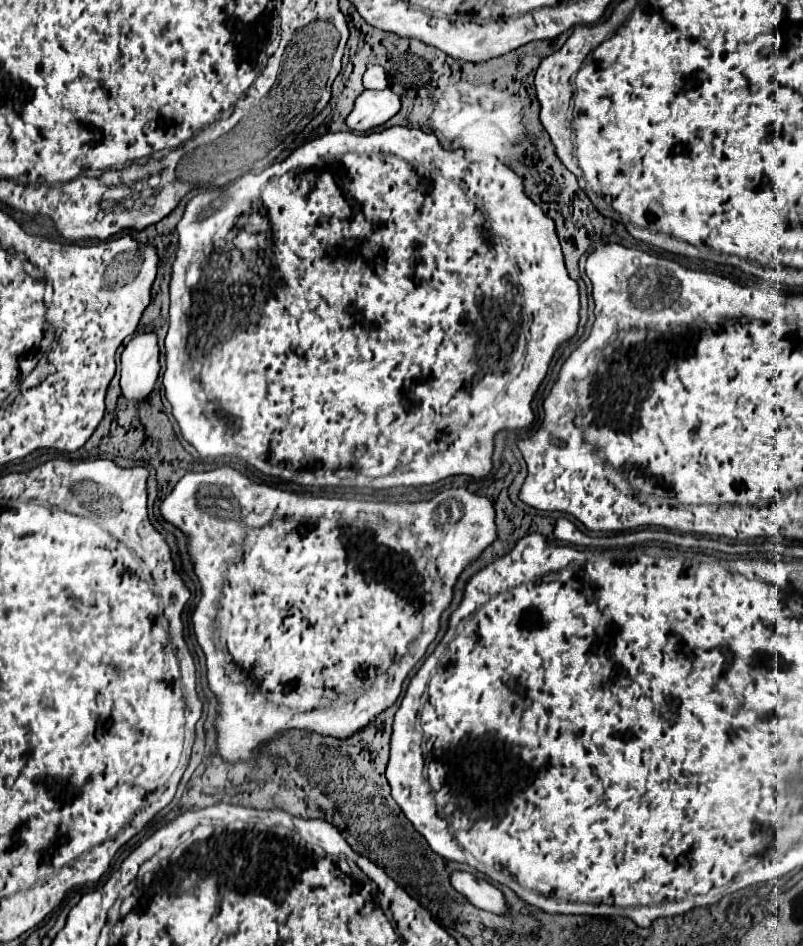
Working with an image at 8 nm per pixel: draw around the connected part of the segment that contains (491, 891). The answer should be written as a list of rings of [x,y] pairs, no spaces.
[[[456,871],[452,875],[452,885],[458,893],[462,893],[474,907],[494,913],[494,915],[508,915],[508,905],[500,889],[490,885],[484,879],[476,879],[470,873]]]

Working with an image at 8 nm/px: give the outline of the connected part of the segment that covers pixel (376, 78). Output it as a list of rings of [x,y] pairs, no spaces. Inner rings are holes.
[[[368,65],[366,73],[364,73],[364,89],[372,89],[372,91],[382,91],[388,87],[388,79],[386,79],[386,71],[380,65]]]

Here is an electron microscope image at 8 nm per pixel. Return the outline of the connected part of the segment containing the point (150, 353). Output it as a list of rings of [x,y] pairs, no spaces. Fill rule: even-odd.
[[[154,331],[140,333],[128,341],[120,357],[120,387],[126,399],[144,401],[152,395],[160,371],[160,347]]]

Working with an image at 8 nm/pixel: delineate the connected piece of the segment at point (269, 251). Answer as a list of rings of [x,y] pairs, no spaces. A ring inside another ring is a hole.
[[[390,127],[376,133],[328,133],[324,137],[312,139],[298,147],[288,159],[282,163],[274,163],[272,167],[260,171],[260,173],[246,173],[240,179],[236,179],[232,185],[222,189],[210,189],[194,195],[188,205],[182,221],[176,227],[180,235],[176,261],[172,267],[172,281],[170,281],[170,329],[166,335],[166,373],[164,373],[164,389],[166,399],[172,405],[172,415],[180,425],[180,431],[188,443],[192,443],[202,457],[220,457],[220,455],[236,455],[244,459],[246,463],[254,465],[258,471],[274,477],[282,477],[286,481],[294,481],[300,485],[318,485],[318,487],[374,487],[374,489],[388,489],[388,487],[416,487],[416,485],[430,485],[438,479],[450,477],[450,475],[472,475],[472,477],[484,477],[492,469],[492,441],[494,435],[502,429],[516,429],[516,427],[528,427],[534,421],[534,413],[530,409],[530,403],[546,377],[548,365],[552,361],[554,351],[560,343],[570,339],[576,333],[578,327],[578,283],[570,279],[560,241],[554,231],[554,221],[544,215],[544,211],[530,201],[524,195],[522,179],[506,167],[498,159],[488,161],[472,161],[466,165],[464,151],[446,151],[440,147],[434,133],[424,133],[420,129],[408,129],[408,127]],[[442,171],[452,171],[452,179],[444,177]],[[232,243],[236,245],[238,255],[232,251]]]

